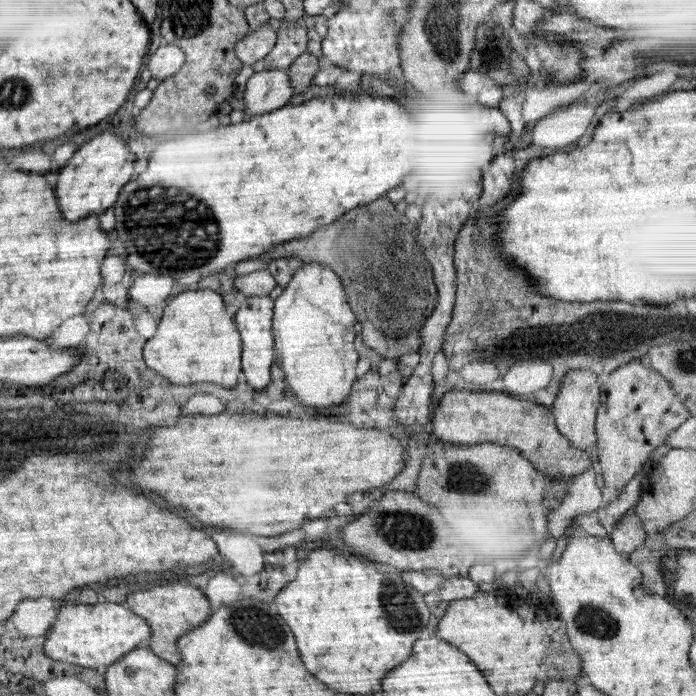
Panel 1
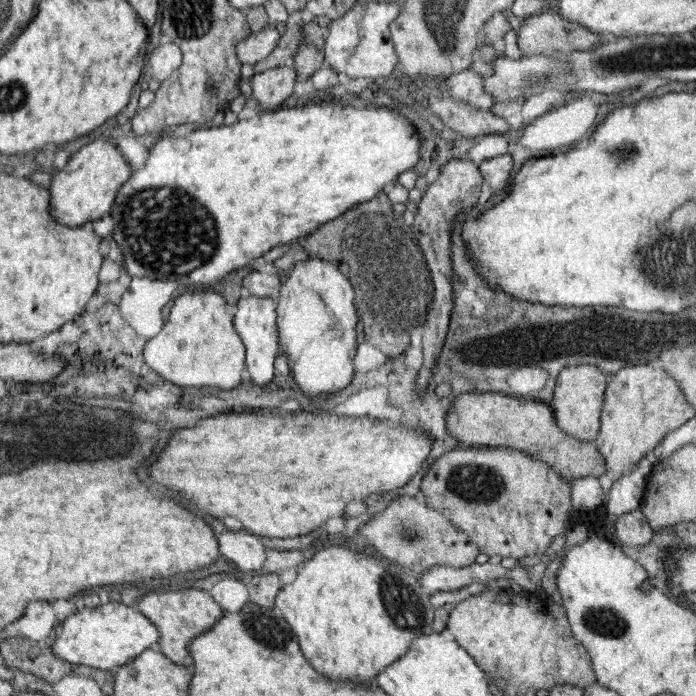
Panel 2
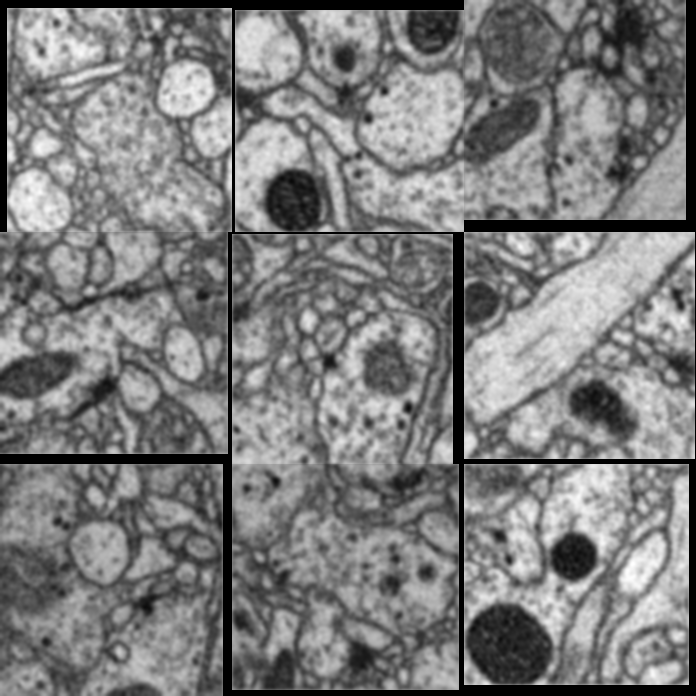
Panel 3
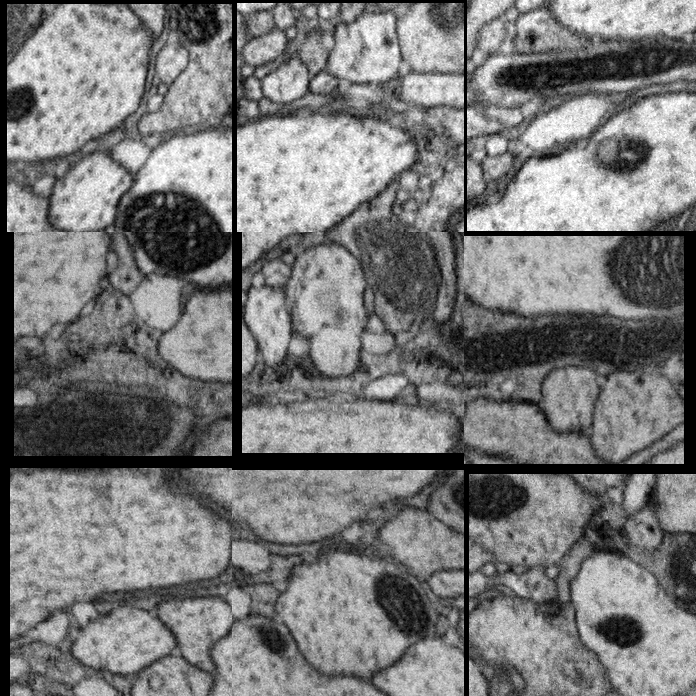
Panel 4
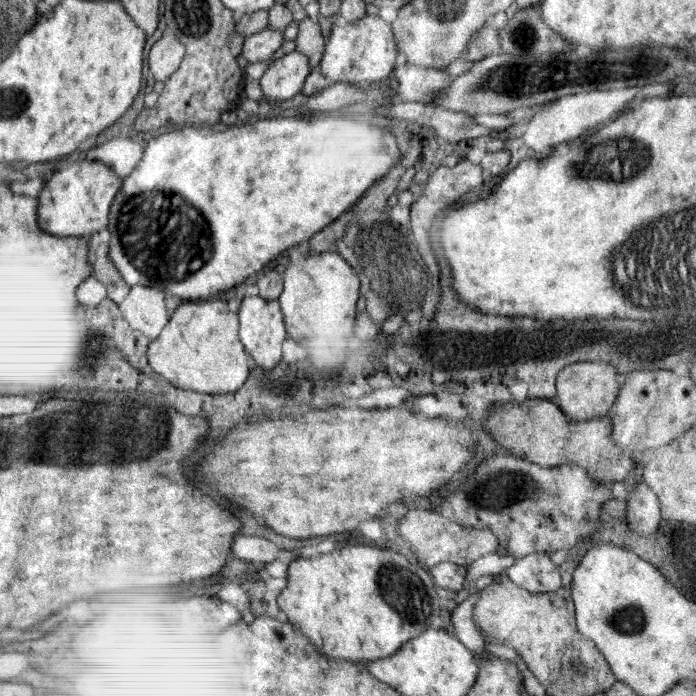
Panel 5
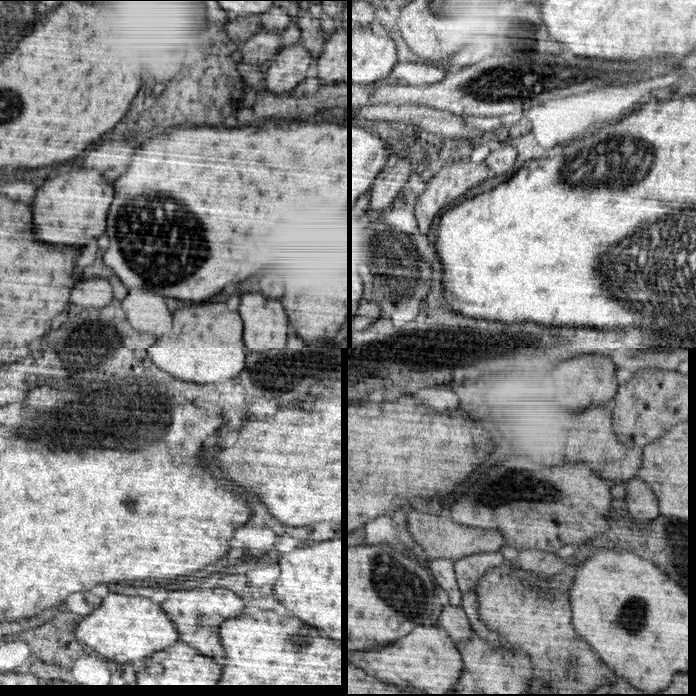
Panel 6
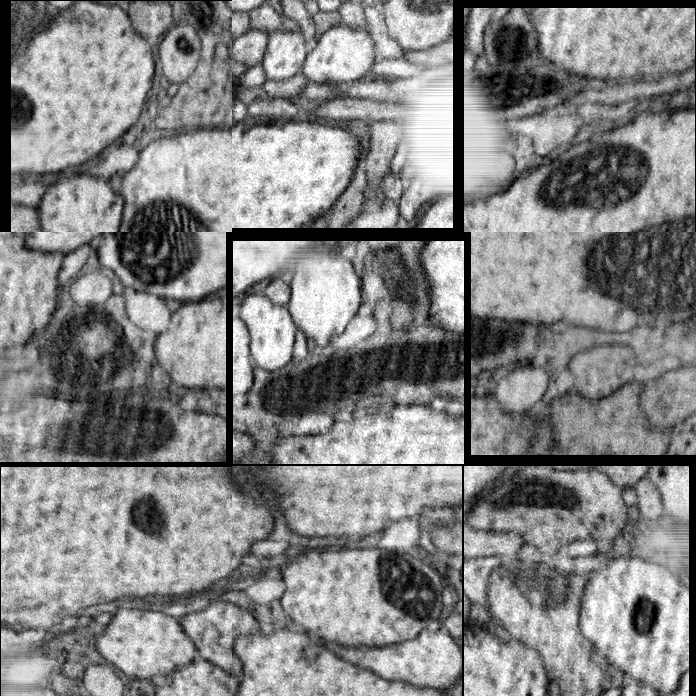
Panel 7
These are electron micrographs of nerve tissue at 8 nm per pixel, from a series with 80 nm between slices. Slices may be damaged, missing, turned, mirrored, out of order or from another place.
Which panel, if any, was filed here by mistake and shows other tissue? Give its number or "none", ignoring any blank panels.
3

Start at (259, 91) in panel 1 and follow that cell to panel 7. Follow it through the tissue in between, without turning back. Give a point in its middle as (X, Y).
(285, 53)

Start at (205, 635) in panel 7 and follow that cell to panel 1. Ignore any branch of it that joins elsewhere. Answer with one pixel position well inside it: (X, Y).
(173, 610)

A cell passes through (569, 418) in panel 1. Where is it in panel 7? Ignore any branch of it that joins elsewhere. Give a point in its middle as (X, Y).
(600, 371)

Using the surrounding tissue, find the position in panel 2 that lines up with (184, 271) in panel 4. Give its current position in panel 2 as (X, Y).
(171, 279)

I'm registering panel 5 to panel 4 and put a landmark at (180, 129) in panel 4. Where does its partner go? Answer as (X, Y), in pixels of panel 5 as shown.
(173, 126)

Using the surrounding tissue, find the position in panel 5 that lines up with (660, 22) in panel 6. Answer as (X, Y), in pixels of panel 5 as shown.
(656, 22)

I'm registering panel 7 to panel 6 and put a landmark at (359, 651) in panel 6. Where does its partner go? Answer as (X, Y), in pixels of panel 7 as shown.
(365, 655)

